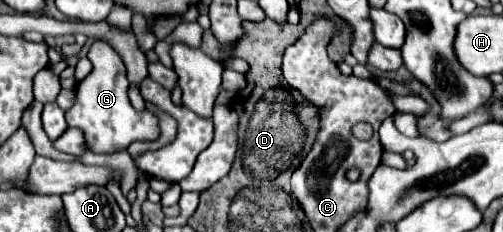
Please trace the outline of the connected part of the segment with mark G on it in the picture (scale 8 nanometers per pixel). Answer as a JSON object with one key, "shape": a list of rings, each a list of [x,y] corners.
{"shape":[[[95,41],[87,57],[93,63],[93,71],[77,83],[77,101],[65,113],[69,127],[83,129],[87,145],[93,153],[111,153],[121,147],[129,147],[129,143],[137,139],[155,139],[159,135],[157,117],[149,111],[135,111],[131,107],[127,97],[129,81],[119,53],[109,43]]]}

